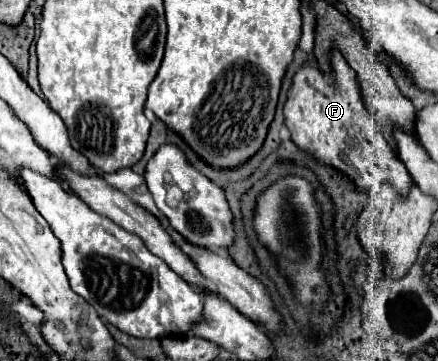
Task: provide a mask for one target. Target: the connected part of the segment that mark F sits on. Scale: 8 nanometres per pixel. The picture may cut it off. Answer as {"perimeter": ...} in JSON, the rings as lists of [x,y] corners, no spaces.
{"perimeter":[[[333,51],[331,65],[333,73],[327,75],[321,73],[315,63],[307,63],[293,77],[289,99],[285,103],[285,123],[293,143],[321,165],[337,169],[347,179],[351,179],[355,191],[377,193],[379,185],[391,183],[395,191],[405,197],[413,181],[385,137],[377,133],[375,121],[367,115],[359,95],[355,71],[351,71],[339,51]]]}

